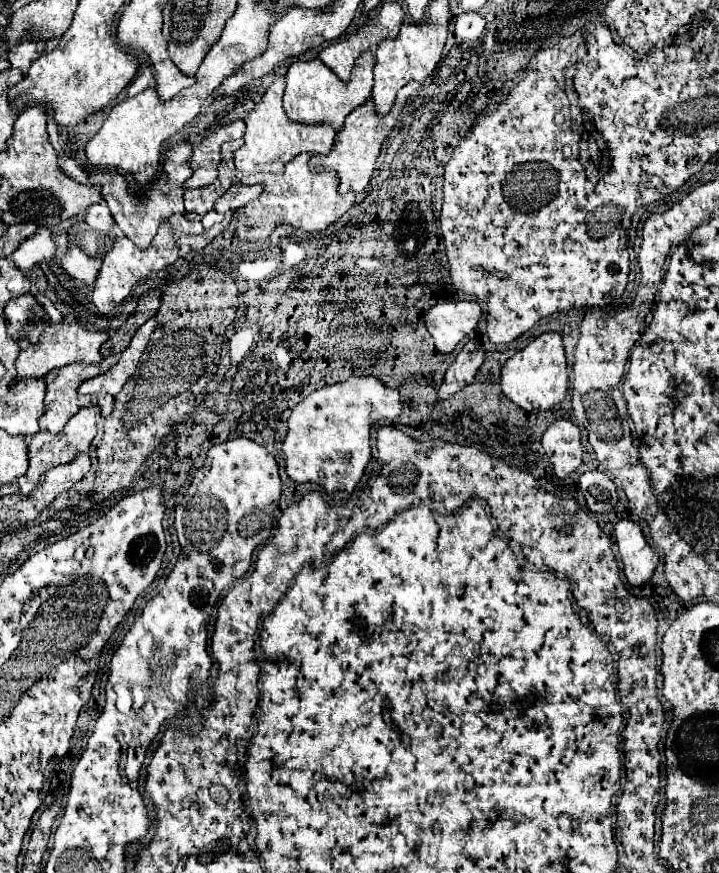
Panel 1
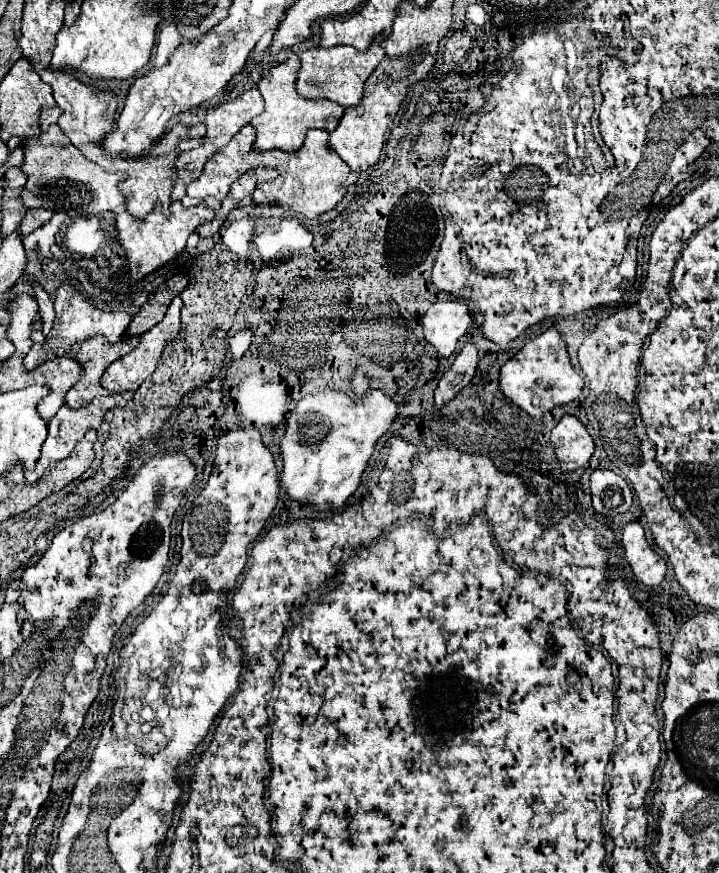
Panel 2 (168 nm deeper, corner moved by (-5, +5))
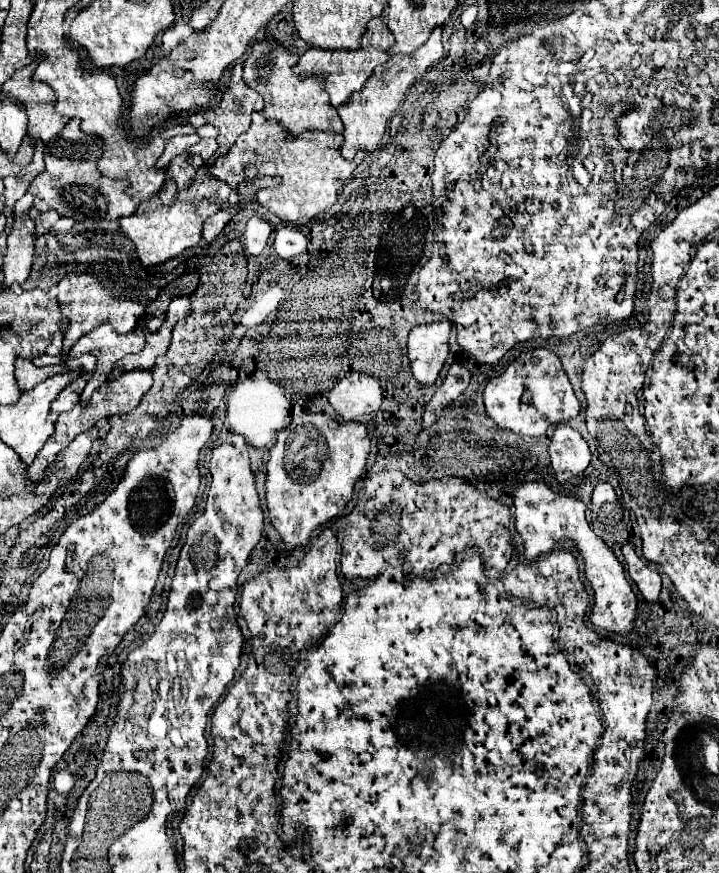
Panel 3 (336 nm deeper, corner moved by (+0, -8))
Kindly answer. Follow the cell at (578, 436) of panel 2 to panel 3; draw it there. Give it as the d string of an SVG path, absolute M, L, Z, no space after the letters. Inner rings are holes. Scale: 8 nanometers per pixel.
M558 426L550 438L550 462L560 482L584 472L590 464L590 450L586 440L570 426Z

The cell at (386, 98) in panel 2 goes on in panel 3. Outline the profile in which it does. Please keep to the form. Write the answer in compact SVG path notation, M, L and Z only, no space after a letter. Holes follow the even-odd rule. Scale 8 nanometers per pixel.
M436 26L432 30L428 42L422 44L416 52L396 54L386 64L378 66L372 72L372 76L366 80L362 90L354 92L346 106L340 106L338 114L340 114L342 122L344 122L344 144L342 144L340 152L342 152L342 156L346 160L352 160L356 156L356 152L360 152L360 150L370 152L372 148L378 146L378 140L382 138L382 132L384 132L382 124L386 124L388 118L392 118L396 114L398 106L406 100L410 86L426 76L426 64L438 62L442 58L444 48L442 48L440 34L442 34L442 26Z

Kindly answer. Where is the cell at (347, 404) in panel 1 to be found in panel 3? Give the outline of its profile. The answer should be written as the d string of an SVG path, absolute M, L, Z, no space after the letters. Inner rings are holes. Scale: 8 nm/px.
M300 414L292 420L288 428L278 434L274 448L270 450L270 460L266 464L266 508L268 518L284 542L284 550L294 550L306 542L320 524L338 516L342 508L350 502L356 480L362 476L366 458L370 450L370 436L360 422L336 422L328 414Z

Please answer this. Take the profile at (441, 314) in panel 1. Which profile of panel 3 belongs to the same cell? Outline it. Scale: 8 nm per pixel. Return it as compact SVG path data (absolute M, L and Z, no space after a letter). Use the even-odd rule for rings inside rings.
M440 320L432 324L420 324L408 334L408 360L410 372L418 384L434 384L446 358L450 322Z

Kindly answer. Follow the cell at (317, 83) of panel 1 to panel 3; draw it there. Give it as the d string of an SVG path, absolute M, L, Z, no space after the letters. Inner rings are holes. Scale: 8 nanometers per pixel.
M378 16L378 18L370 20L370 26L366 26L366 34L362 36L362 46L358 50L314 50L314 48L308 48L300 56L298 64L294 66L294 72L296 74L314 74L314 72L324 74L324 86L330 96L330 102L334 108L340 108L342 104L348 102L352 92L358 92L364 86L364 82L372 74L372 70L390 58L388 50L392 46L394 46L394 36L386 26L384 16Z

